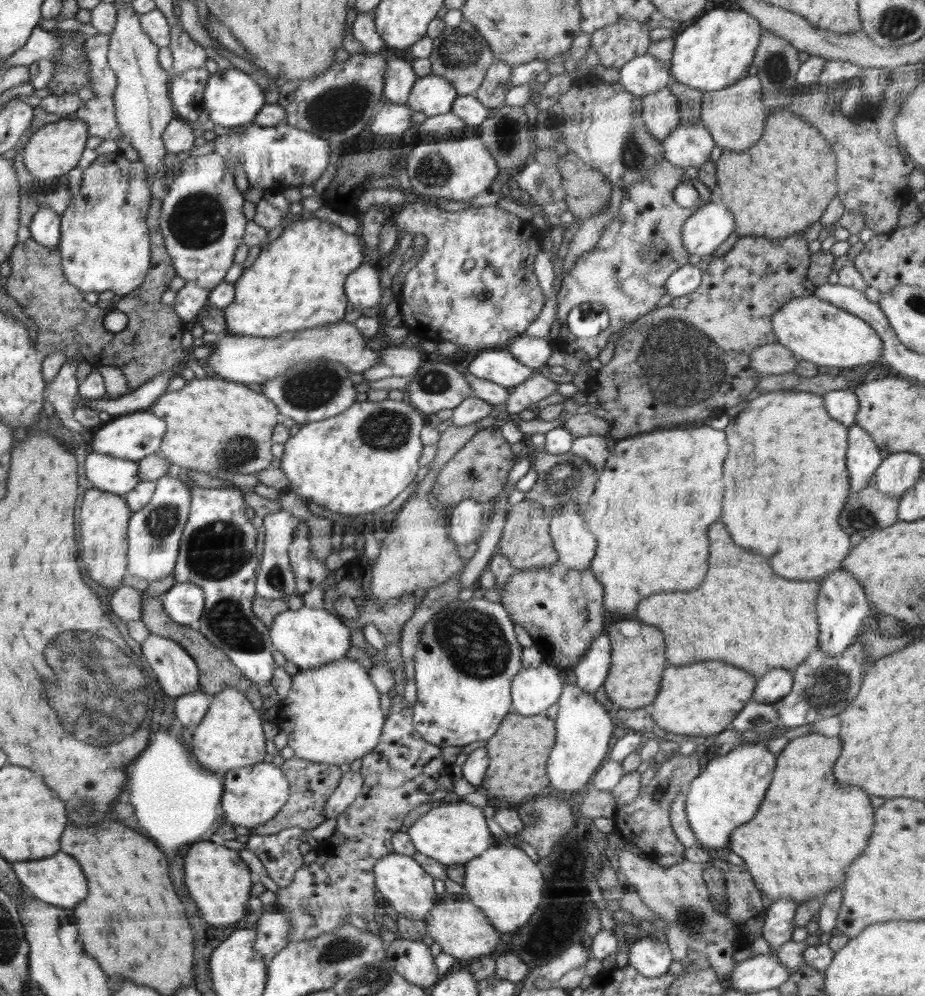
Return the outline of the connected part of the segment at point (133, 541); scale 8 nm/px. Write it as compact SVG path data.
M171 465L168 472L156 480L155 491L150 502L132 514L127 532L128 578L152 581L173 574L183 528L190 510L189 487L177 477L182 471L180 466Z

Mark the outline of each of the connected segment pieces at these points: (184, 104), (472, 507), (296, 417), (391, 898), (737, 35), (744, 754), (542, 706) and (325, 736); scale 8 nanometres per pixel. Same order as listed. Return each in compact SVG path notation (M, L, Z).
M206 67L188 69L184 73L174 75L172 97L174 110L179 117L188 122L198 120L203 106L203 92L210 73Z
M466 498L453 506L447 513L450 522L449 537L457 545L468 545L476 542L483 528L483 512L486 503Z
M300 362L284 376L262 385L262 395L277 402L287 422L302 425L344 413L356 402L356 394L350 371L336 362Z
M392 852L378 858L374 865L375 888L383 894L384 900L410 920L425 920L432 907L438 900L438 894L434 891L434 879L427 874L414 858L406 854Z
M717 6L705 11L698 18L691 21L684 29L679 29L674 36L674 50L669 72L673 81L690 85L692 88L703 91L722 90L732 86L735 82L746 78L748 70L753 64L755 50L759 45L761 26L758 20L742 10L728 10Z
M762 744L728 746L724 756L710 759L706 768L685 787L685 812L696 840L703 848L727 848L730 834L754 818L772 780L776 754Z
M521 667L512 679L511 708L522 716L545 713L558 702L563 683L558 668Z
M348 657L291 676L292 686L278 703L275 725L285 730L294 756L312 762L342 766L368 754L377 744L385 725L380 694L359 662Z

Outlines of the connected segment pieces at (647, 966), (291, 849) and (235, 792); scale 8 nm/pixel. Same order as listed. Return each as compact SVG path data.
M643 937L628 948L628 965L633 966L642 976L657 977L668 973L673 956L670 947L661 937L659 941Z
M294 826L277 834L251 835L246 843L247 849L259 857L260 864L279 887L288 886L302 867L303 855L298 845L303 832Z
M259 762L257 765L244 766L241 769L229 770L224 782L222 820L232 825L248 829L256 828L274 818L288 801L290 791L289 779L284 778L285 771L273 763Z

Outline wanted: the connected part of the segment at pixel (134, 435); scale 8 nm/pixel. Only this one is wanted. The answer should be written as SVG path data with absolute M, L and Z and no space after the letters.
M150 409L125 413L113 417L97 433L88 437L90 452L130 461L142 461L142 458L149 457L160 448L166 432L168 432L168 423L165 419L158 418Z

